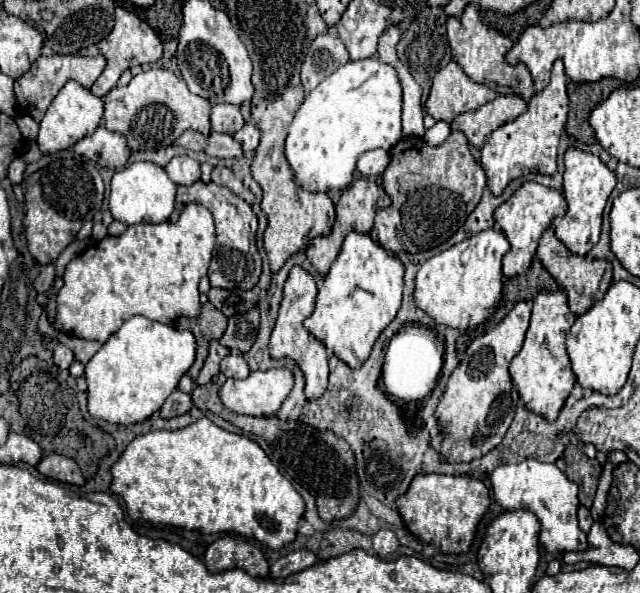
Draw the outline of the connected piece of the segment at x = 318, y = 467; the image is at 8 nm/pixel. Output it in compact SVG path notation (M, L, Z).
M218 373L210 383L206 385L196 385L190 393L194 405L200 411L210 411L226 421L232 421L236 427L240 427L246 433L260 435L264 441L274 449L272 461L276 467L280 467L280 473L288 479L294 479L302 487L306 487L314 497L318 505L318 513L324 521L334 521L334 519L344 519L350 517L360 501L360 485L358 485L358 475L356 475L356 461L354 453L350 451L348 443L340 437L336 437L332 431L318 431L310 425L304 423L294 423L294 421L284 421L278 417L268 417L268 419L256 419L256 417L246 417L228 411L218 397L218 389L224 383L224 375Z

